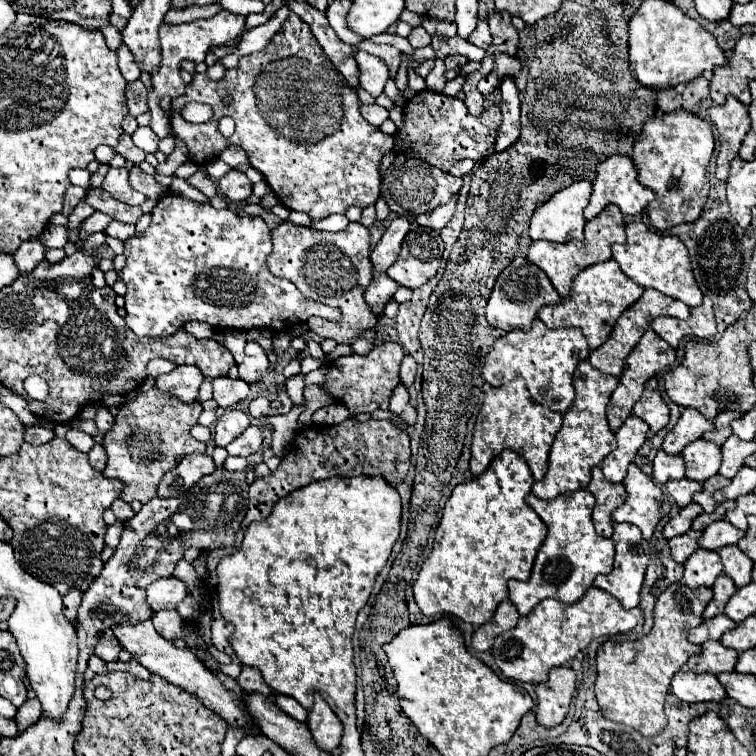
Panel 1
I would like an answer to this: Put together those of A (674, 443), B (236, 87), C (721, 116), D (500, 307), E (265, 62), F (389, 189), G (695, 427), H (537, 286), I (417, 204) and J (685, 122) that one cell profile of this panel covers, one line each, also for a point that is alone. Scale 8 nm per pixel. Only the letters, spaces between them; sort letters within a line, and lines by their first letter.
A G
B E
C
D H
F I
J

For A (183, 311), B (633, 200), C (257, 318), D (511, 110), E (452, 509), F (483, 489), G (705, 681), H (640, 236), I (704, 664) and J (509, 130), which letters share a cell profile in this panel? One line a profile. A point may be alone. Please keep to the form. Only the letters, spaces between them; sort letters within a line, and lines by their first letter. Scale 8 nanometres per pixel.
A C
B
D J
E F
G
H
I

